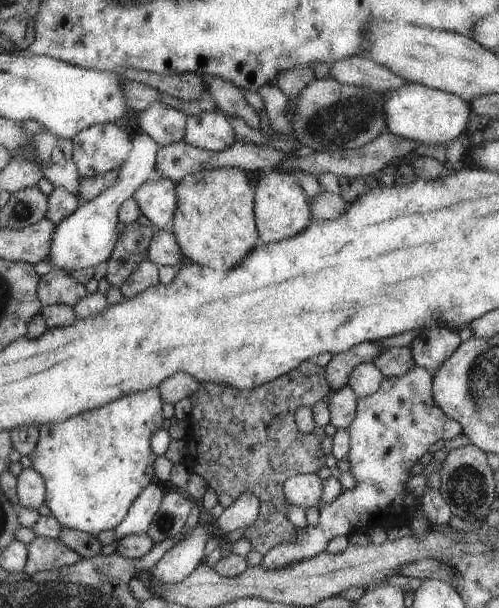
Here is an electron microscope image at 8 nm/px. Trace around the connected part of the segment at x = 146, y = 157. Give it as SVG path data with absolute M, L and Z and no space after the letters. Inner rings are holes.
M141 133L134 137L129 158L121 166L121 170L117 170L119 178L113 182L113 185L93 200L84 202L71 217L56 224L52 248L49 250L49 260L53 267L71 272L71 270L88 269L109 260L120 236L120 206L129 197L133 197L133 194L145 181L155 176L156 156L159 152L159 144L147 133Z

